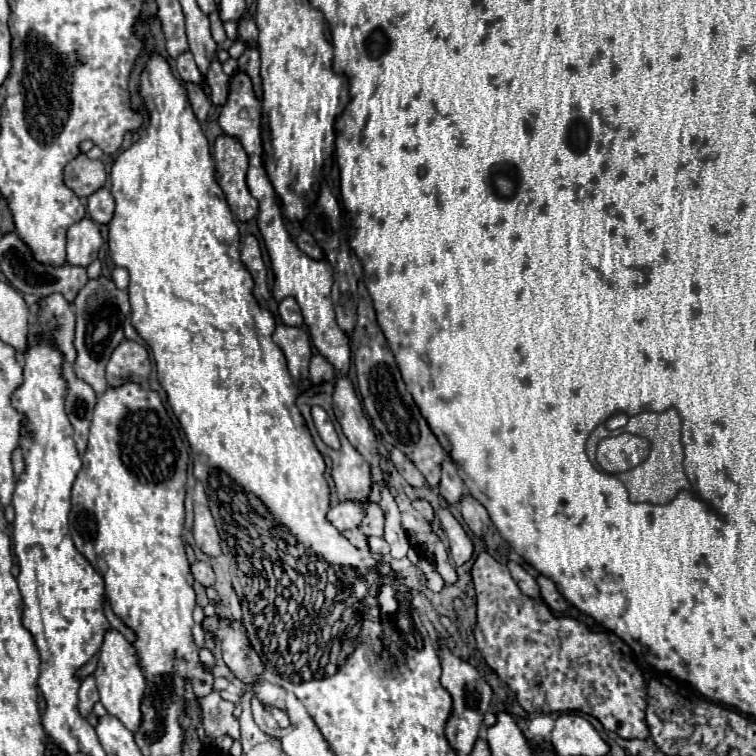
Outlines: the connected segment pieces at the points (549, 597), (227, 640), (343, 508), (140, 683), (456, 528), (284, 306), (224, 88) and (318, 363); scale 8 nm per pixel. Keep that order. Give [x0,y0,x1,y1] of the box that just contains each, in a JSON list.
[[537,575,569,613],[203,617,263,683],[327,501,365,531],[95,629,145,733],[437,507,473,565],[279,297,303,327],[207,61,229,105],[309,353,335,383]]

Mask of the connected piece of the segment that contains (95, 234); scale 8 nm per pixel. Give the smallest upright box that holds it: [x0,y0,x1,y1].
[67,217,103,267]

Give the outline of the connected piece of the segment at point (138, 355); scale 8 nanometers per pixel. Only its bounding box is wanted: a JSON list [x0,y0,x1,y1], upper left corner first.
[107,339,151,385]

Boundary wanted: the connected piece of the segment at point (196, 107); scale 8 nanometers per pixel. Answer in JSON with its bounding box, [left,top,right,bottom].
[187,83,211,123]

